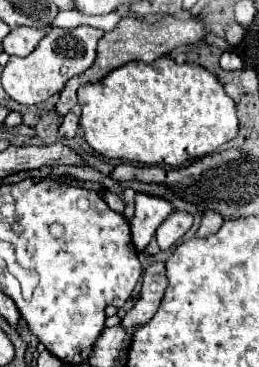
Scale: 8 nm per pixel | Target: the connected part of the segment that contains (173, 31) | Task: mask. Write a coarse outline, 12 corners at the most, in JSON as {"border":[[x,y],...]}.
{"border":[[163,16],[121,18],[99,40],[87,72],[71,78],[55,104],[65,116],[79,86],[131,60],[149,62],[199,42],[205,24]]}

